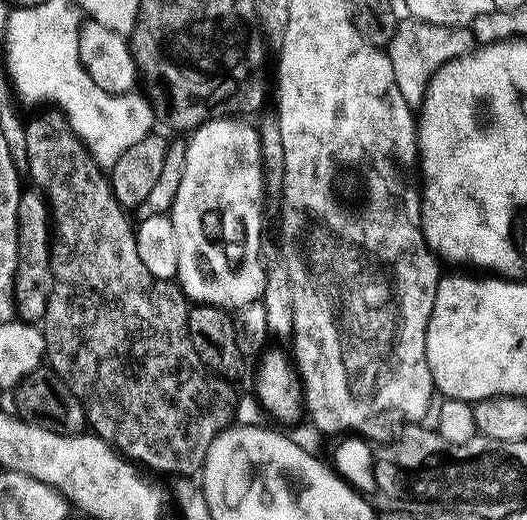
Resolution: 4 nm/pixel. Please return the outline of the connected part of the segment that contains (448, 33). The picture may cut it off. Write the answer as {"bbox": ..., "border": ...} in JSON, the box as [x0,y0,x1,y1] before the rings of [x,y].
{"bbox":[388,20,476,108],"border":[[[407,20],[399,21],[394,28],[394,35],[388,43],[388,53],[392,64],[394,86],[400,88],[400,96],[412,108],[419,107],[426,87],[447,64],[471,53],[475,49],[476,39],[473,29],[437,26],[434,23]]]}

